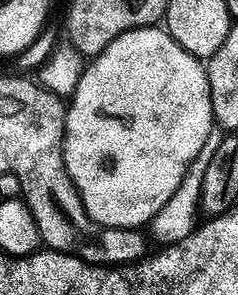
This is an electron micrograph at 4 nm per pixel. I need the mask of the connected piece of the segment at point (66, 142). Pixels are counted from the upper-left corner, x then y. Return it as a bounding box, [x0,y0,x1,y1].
[63,25,215,230]

